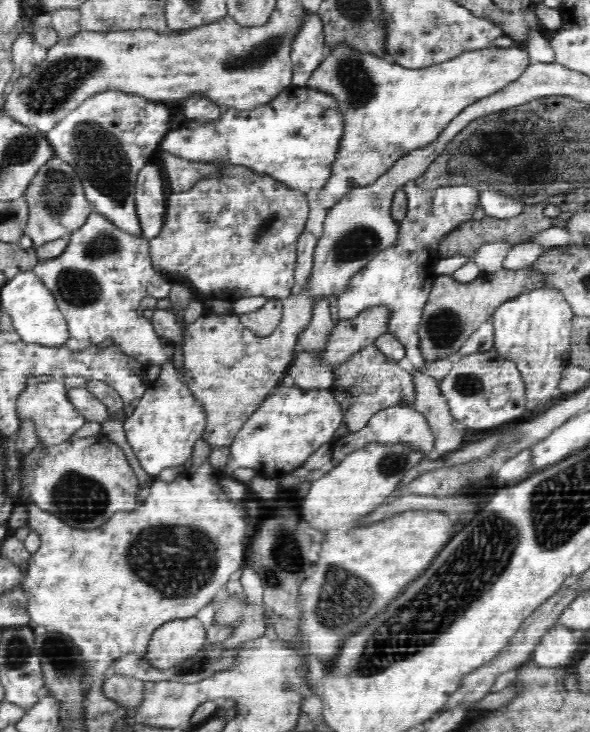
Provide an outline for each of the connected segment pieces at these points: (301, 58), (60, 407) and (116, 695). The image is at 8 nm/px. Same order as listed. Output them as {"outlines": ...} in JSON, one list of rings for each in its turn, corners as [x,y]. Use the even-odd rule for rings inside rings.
{"outlines":[[[[308,12],[298,36],[292,40],[291,61],[293,77],[291,84],[304,87],[312,72],[330,54],[326,44],[323,21],[317,13]]],[[[30,377],[16,402],[16,414],[19,421],[30,420],[35,426],[37,438],[46,440],[48,444],[62,444],[68,441],[87,421],[71,403],[68,388],[60,379],[53,379],[52,383],[43,383],[38,377]]],[[[110,673],[106,676],[106,678],[103,680],[103,692],[107,697],[110,697],[112,700],[120,701],[120,704],[126,705],[128,708],[128,714],[129,709],[132,708],[132,710],[138,711],[140,708],[140,704],[142,704],[142,700],[144,700],[144,682],[142,680],[138,680],[135,677],[128,677],[128,676],[120,676],[117,674]]]]}

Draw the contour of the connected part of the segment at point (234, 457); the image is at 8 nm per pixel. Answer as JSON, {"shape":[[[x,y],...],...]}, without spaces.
{"shape":[[[282,384],[273,395],[268,396],[266,402],[262,402],[259,410],[253,412],[251,417],[242,425],[231,442],[230,456],[225,468],[220,472],[221,476],[233,477],[232,472],[238,468],[252,468],[257,476],[264,478],[282,479],[291,474],[296,468],[303,466],[304,462],[312,456],[322,444],[333,442],[336,429],[342,424],[340,403],[332,396],[332,391],[310,392],[295,384],[286,387]]]}

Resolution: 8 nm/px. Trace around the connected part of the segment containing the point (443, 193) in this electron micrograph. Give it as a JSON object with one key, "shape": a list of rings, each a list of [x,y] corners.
{"shape":[[[409,181],[403,189],[408,196],[407,214],[399,221],[398,240],[364,265],[350,280],[338,301],[339,320],[354,319],[364,311],[380,307],[392,315],[392,333],[406,349],[406,358],[413,370],[425,372],[427,360],[418,348],[417,326],[428,300],[429,292],[437,278],[436,263],[439,262],[439,248],[448,235],[458,231],[460,225],[472,220],[472,214],[479,207],[480,192],[465,185],[448,185],[436,189],[424,189],[417,182]]]}

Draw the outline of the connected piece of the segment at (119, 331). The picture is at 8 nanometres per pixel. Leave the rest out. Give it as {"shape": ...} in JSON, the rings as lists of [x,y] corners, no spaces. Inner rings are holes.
{"shape":[[[96,212],[88,216],[84,224],[70,236],[69,244],[60,256],[46,260],[40,260],[33,271],[40,280],[51,290],[60,313],[67,321],[70,338],[64,346],[70,351],[81,351],[102,344],[106,340],[112,340],[112,346],[134,357],[138,362],[154,362],[154,365],[163,365],[166,361],[172,361],[175,349],[168,344],[160,343],[160,337],[156,334],[147,313],[141,311],[141,302],[146,296],[156,299],[166,298],[172,290],[174,280],[166,273],[158,271],[151,259],[149,241],[143,237],[123,232],[106,215]]]}

